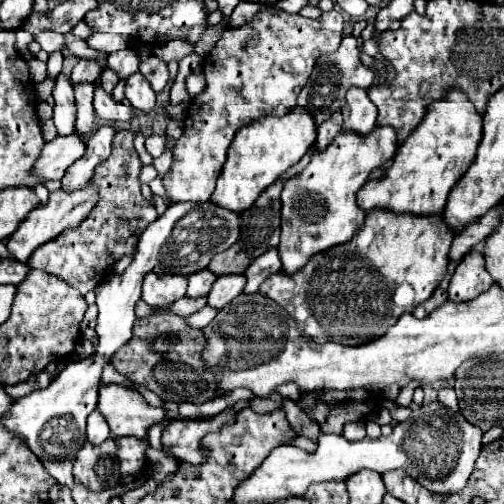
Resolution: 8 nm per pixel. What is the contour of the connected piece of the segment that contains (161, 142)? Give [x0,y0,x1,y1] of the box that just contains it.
[146,136,168,158]

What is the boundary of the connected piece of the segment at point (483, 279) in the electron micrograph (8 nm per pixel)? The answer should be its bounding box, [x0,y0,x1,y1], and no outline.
[448,250,494,302]

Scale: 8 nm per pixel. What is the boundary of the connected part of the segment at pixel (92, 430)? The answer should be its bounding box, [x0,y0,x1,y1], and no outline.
[88,410,110,446]

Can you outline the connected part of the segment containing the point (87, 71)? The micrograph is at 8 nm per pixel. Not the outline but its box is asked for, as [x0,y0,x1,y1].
[72,60,106,84]

